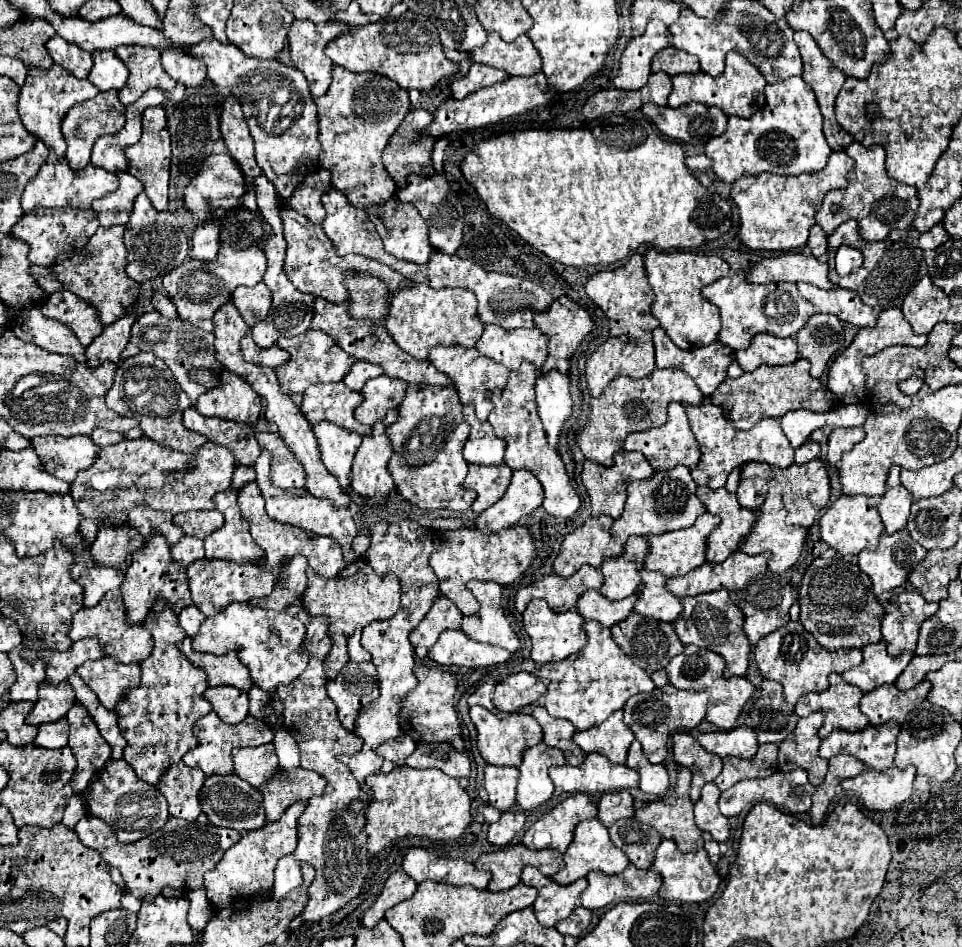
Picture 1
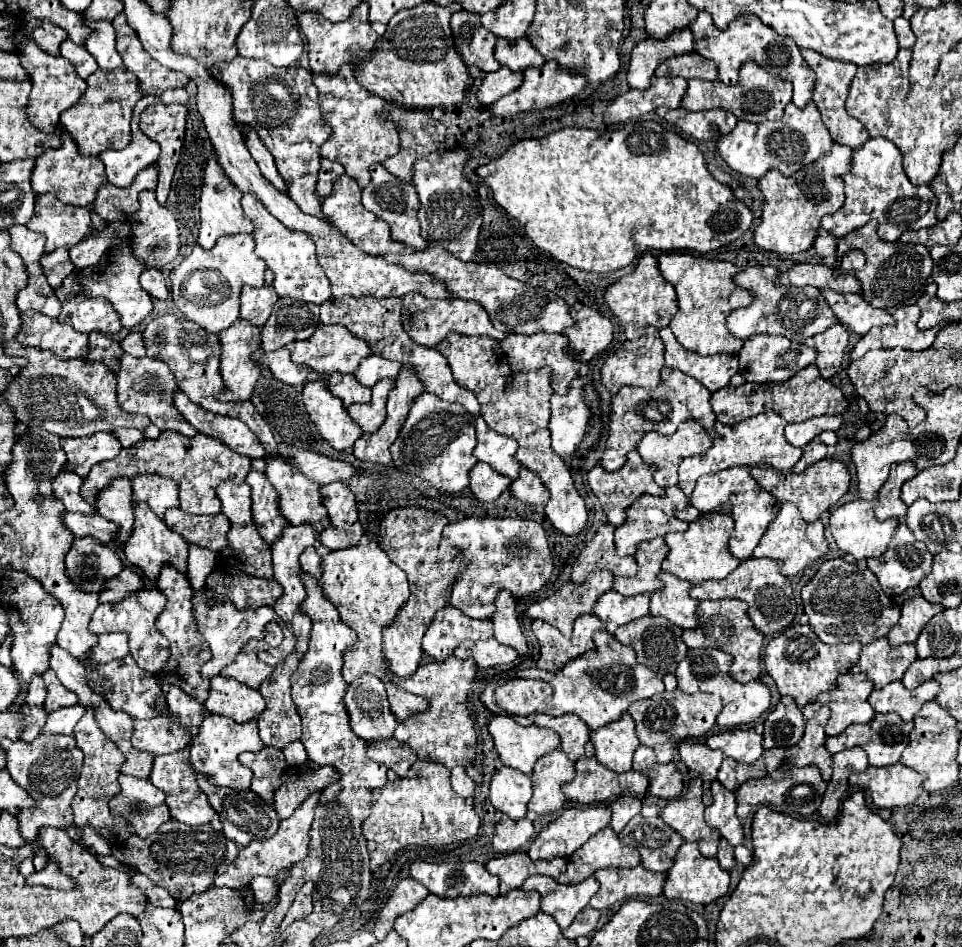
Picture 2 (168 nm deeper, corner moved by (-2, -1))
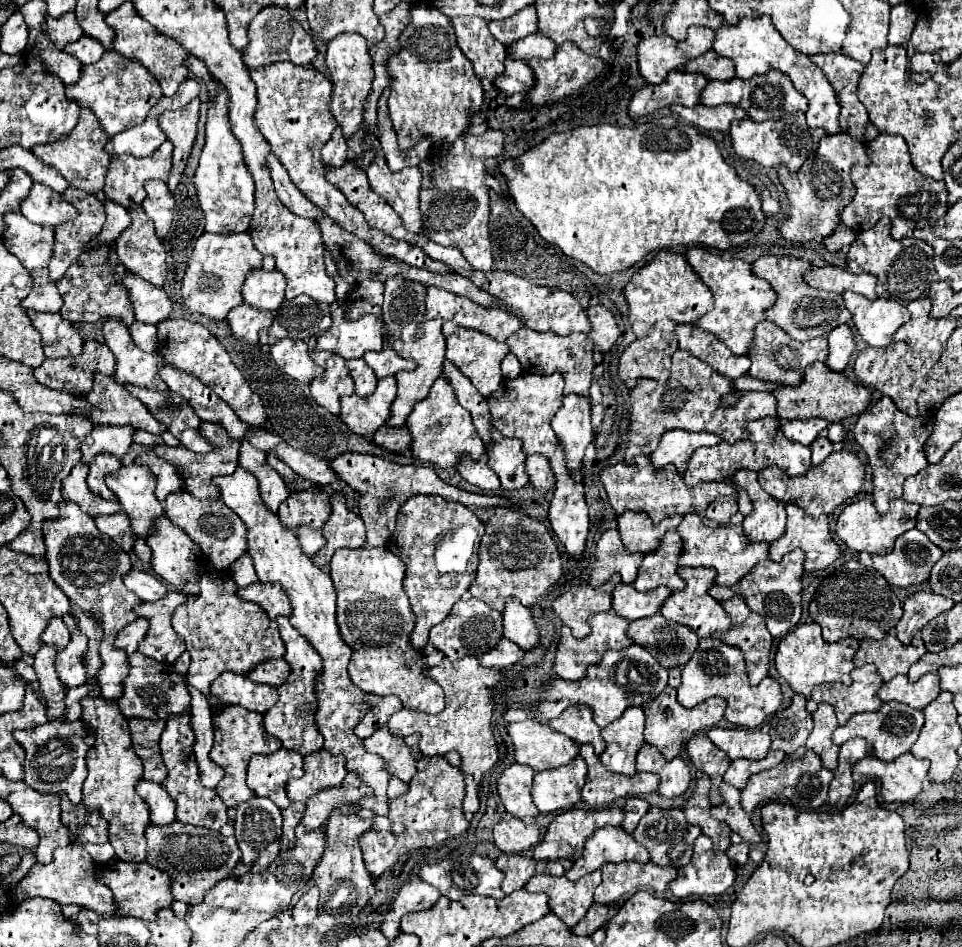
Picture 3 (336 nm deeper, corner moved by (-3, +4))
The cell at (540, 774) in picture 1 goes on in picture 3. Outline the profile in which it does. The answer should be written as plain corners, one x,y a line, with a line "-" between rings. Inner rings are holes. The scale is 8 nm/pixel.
578,756
568,766
560,766
554,770
544,770
534,776
532,798
538,810
556,812
570,810
580,802
580,790
586,780
586,764

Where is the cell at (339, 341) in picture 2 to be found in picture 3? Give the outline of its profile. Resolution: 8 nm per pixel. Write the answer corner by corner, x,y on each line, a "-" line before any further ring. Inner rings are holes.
344,304
332,308
332,326
318,338
318,350
328,350
344,360
362,358
366,352
384,348
384,324
376,314
364,314
358,320
346,320

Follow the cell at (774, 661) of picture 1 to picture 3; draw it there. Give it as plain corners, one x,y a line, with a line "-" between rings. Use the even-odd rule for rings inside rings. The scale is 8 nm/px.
816,622
810,624
800,624
794,632
786,634
778,648
776,648
776,670
780,672
780,676
790,684
790,688
796,694
802,694
804,698
810,698
810,692
814,686
824,684
824,682
842,682
848,684
850,682
850,672
854,668
854,654
858,650
860,642
856,638
846,638
840,642
824,642
820,626

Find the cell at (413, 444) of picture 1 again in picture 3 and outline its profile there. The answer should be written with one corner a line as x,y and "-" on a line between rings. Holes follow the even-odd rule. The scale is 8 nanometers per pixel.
442,376
432,384
432,390
428,392
428,398
420,400
414,406
412,414
406,420
406,426
410,428
412,438
414,438
412,448
410,448
412,456
420,462
428,462
428,464
438,466
438,468
456,466
456,462
460,458
460,452
470,454
474,460
478,460
486,452
486,446
478,438
476,428
472,424
472,416
458,404
450,382

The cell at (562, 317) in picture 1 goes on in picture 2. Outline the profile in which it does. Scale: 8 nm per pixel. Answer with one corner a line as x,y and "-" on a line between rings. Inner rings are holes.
575,303
569,307
575,323
563,331
569,339
567,349
581,361
591,361
599,351
605,351
613,339
613,325
607,317
599,315
591,307

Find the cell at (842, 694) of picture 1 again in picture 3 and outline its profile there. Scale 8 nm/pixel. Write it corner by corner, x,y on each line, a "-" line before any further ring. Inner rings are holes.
866,664
862,668
852,670
852,684
824,684
820,686
822,700
830,702
838,716
838,726
844,726
850,716
858,712
874,712
880,710
882,700
878,698
878,690
882,686
880,674
876,674
876,666

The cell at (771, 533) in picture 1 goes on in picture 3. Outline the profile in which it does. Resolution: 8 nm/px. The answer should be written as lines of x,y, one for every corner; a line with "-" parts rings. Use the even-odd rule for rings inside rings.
790,504
786,506
786,512
788,512
788,524
786,524
786,534
782,538
778,538
776,542
772,542
770,546
770,558
774,562
780,562
784,554
796,550
796,548
802,548
806,552
806,562
804,562
804,568
806,572
816,572
816,570
824,570
828,568
832,562
836,562
840,558
840,546
832,540
830,536
830,530
828,530
828,516
818,516
818,518
812,518
808,516
802,508
798,508
796,504

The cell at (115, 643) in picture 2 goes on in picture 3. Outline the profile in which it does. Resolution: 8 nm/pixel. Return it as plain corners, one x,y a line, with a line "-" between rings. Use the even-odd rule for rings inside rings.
138,618
136,622
128,624
124,630
118,632
116,636
116,648
126,650
128,654
138,650
138,644
144,640
144,634
148,632
148,620
146,618

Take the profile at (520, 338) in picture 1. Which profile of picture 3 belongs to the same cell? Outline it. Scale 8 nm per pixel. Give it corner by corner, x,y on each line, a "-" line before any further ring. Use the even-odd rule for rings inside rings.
522,326
512,338
506,340
510,350
516,354
520,360
524,372
532,374
554,374
560,372
564,378
564,396
568,394
578,394
578,396
588,396
590,384
592,384
592,374
594,374
594,350
588,334
572,334
572,336
558,336
552,332
536,332
528,326

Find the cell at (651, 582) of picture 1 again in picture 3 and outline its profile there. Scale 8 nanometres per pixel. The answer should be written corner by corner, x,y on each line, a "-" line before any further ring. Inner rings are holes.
680,568
680,578
686,580
686,588
684,590
676,590
672,592
672,598
668,598
660,610
660,614
668,620
674,620
678,624
688,626
690,630
694,630
698,634
698,638
710,638
716,632
724,634
730,630
732,622
726,614
726,610
720,606
718,600
714,600
708,590
710,586
714,586
716,580
716,570
712,568

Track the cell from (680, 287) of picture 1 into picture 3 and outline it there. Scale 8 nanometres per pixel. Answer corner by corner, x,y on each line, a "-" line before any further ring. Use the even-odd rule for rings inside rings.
690,248
686,252
686,260
702,278
702,282
708,284
708,288
714,292
716,302
716,308
702,316
696,324
716,334
724,344
728,344
734,354
748,354
748,350
754,346
754,326
766,320
764,312
774,306
776,292
766,280
752,274
750,264
744,260
724,260
706,248

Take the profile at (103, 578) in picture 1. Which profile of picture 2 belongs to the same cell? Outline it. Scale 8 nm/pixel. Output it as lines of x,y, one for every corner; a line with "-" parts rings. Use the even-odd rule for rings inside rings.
125,567
119,575
107,579
107,587
103,587
103,591
99,593
99,603
115,603
115,601
121,601
125,595
135,593
143,585
145,585
143,577
139,573
135,573
133,569
127,569

